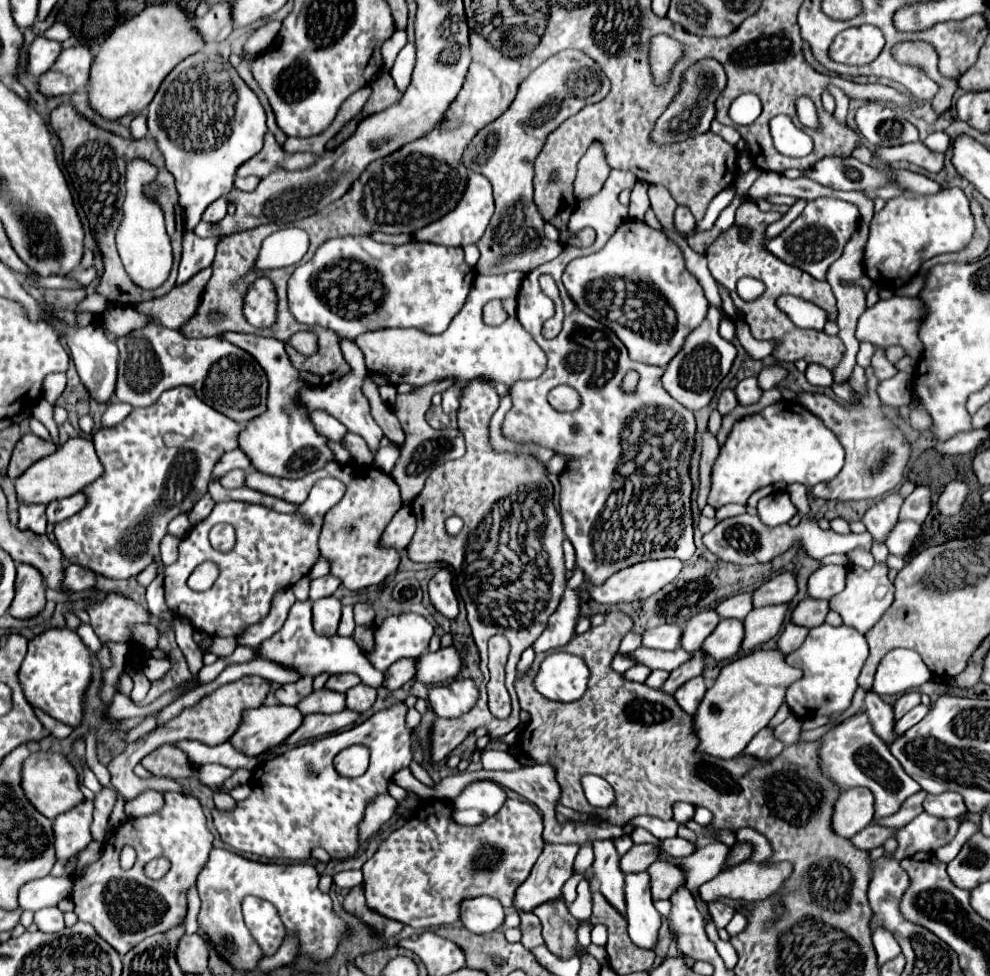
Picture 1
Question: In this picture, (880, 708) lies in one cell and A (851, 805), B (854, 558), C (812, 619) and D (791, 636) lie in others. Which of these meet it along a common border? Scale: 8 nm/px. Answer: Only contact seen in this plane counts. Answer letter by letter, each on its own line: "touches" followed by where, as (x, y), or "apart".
A: apart
B: apart
C: apart
D: apart

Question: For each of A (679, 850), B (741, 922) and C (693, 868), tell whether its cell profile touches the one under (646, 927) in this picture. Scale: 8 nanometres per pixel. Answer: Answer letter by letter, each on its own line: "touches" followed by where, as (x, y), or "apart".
A: apart
B: apart
C: apart

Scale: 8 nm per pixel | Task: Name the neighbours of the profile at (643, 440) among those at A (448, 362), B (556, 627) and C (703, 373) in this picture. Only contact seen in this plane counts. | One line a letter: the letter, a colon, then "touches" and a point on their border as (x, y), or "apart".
A: touches (522, 380)
B: touches (582, 573)
C: touches (671, 395)

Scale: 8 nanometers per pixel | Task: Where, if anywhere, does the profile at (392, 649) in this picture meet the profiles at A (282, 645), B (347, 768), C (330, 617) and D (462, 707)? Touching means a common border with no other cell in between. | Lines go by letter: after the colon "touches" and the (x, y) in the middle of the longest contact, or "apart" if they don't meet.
A: touches (373, 665)
B: apart
C: apart
D: apart

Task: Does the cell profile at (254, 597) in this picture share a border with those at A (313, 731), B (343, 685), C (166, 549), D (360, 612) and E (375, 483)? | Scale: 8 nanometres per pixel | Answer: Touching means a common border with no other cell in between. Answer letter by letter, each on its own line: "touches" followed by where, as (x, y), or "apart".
A: apart
B: apart
C: touches (176, 556)
D: apart
E: touches (330, 508)

